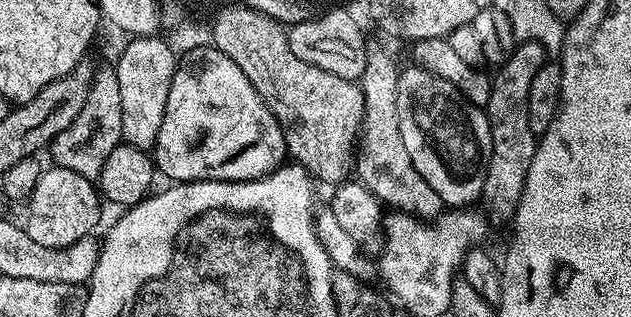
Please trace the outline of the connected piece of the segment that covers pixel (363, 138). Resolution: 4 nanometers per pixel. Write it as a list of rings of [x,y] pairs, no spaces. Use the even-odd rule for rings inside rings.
[[[368,44],[365,71],[357,82],[363,93],[363,127],[359,130],[353,154],[353,173],[384,206],[430,223],[445,212],[445,206],[441,195],[437,195],[437,191],[421,179],[421,171],[413,167],[405,139],[401,139],[401,123],[397,119],[397,79],[400,72],[401,65],[391,58],[385,46]]]

